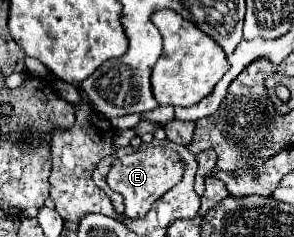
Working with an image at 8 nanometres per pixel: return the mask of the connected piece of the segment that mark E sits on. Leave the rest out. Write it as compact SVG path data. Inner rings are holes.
M148 146L118 158L108 172L108 186L124 196L124 206L126 206L124 216L134 220L134 218L143 218L164 192L168 192L176 182L180 182L182 172L184 164L180 164L178 152L166 146Z

